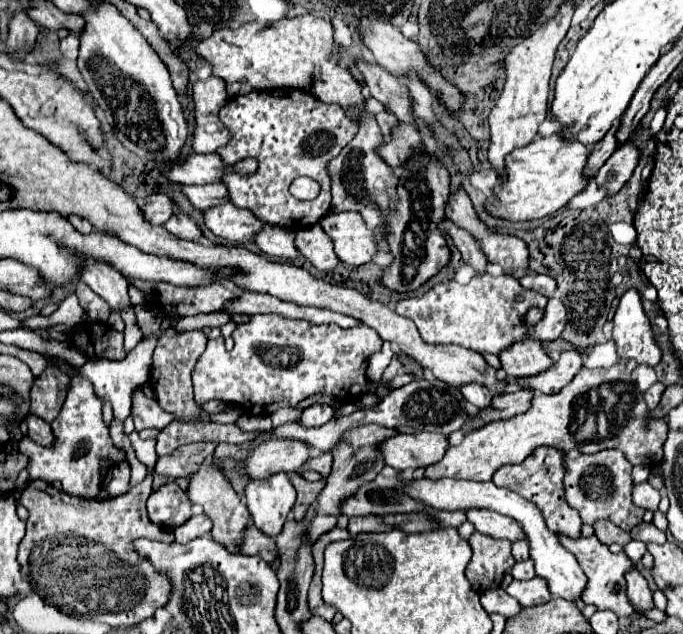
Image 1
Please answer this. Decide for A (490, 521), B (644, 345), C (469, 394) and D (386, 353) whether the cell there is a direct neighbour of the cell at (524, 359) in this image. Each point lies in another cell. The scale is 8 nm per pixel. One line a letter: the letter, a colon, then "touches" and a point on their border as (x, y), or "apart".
A: apart
B: apart
C: apart
D: apart

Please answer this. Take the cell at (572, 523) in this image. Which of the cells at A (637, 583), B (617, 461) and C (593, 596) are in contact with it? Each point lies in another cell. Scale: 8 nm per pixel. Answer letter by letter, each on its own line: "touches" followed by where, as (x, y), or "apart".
A: apart
B: touches (564, 492)
C: touches (569, 536)

